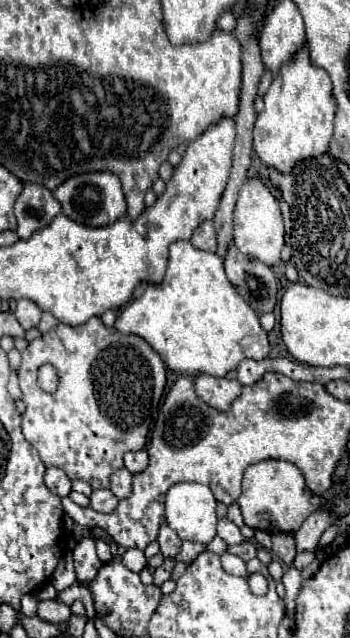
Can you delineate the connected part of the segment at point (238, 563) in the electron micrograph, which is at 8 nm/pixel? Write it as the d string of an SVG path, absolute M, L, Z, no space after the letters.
M225 552L225 554L221 556L221 562L223 562L223 568L225 568L229 574L233 574L233 576L247 576L245 562L243 562L239 556Z

